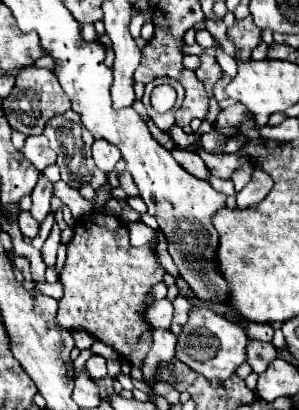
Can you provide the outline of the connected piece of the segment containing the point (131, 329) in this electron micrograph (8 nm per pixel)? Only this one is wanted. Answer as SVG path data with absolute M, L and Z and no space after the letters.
M97 210L87 212L75 220L73 232L73 240L67 244L67 260L59 276L65 288L65 296L59 300L57 322L61 322L61 326L67 326L67 330L81 328L91 332L97 340L115 348L135 368L141 368L141 362L149 350L149 342L153 342L151 324L143 318L143 302L149 298L151 286L163 282L165 270L161 268L155 252L145 250L145 246L133 248L129 244L128 228L125 222L115 218L115 214Z

